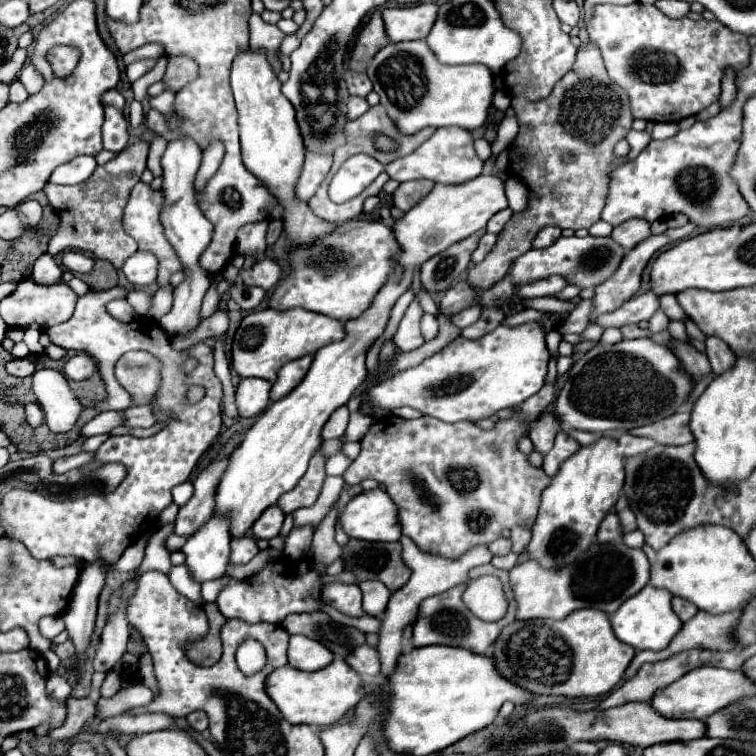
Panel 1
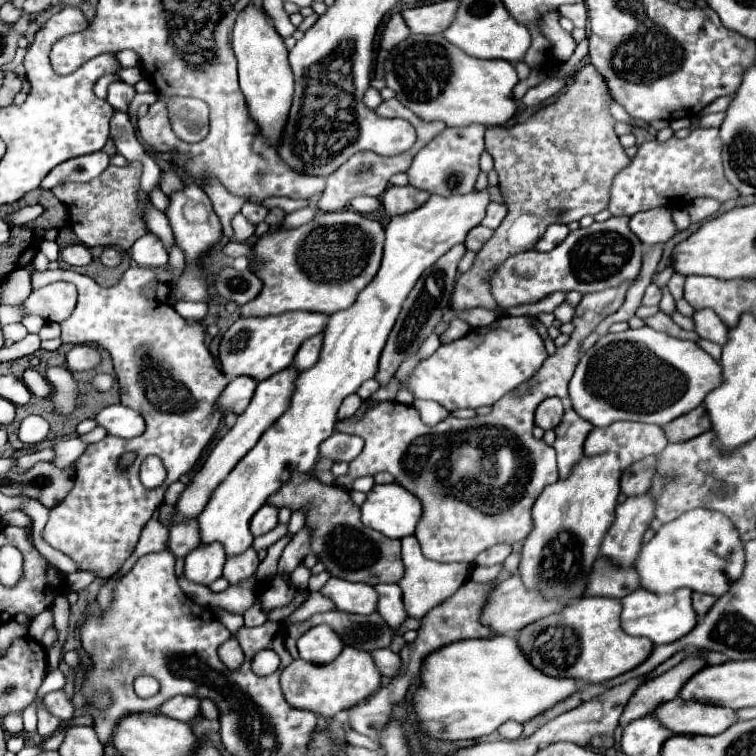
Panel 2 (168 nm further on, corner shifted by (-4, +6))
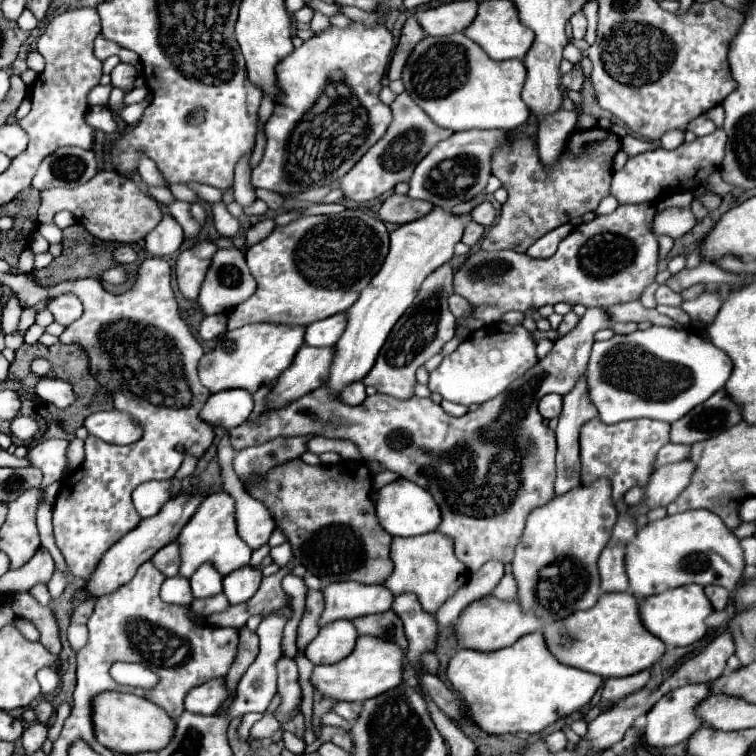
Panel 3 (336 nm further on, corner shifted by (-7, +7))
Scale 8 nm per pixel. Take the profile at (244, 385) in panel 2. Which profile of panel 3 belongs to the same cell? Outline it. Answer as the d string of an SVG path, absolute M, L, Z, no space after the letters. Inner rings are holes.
M226 390L220 394L212 394L204 408L200 410L200 416L210 426L222 426L226 430L240 426L246 422L252 414L254 402L250 392L242 390Z

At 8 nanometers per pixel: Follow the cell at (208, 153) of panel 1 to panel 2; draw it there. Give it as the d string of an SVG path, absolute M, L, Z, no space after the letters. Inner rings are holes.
M215 177L201 179L201 183L203 183L203 191L207 193L207 197L209 197L211 203L213 203L215 213L217 213L219 219L221 219L223 235L231 241L231 239L233 239L231 219L241 211L241 207L243 207L245 201L243 201L241 197L235 197L235 195L227 193L227 189L223 189L223 185L221 185Z

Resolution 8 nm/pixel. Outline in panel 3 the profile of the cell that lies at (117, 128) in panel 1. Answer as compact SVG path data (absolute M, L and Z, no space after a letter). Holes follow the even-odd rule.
M120 62L120 64L112 70L110 76L112 76L112 84L114 84L114 86L128 90L128 88L132 88L132 84L134 84L138 72L136 72L136 68L134 68L132 64Z

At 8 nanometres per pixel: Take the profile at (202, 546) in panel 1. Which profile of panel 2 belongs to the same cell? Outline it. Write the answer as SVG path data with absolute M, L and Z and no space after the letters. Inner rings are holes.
M201 543L185 557L185 577L193 583L211 585L223 573L223 565L225 565L223 545Z

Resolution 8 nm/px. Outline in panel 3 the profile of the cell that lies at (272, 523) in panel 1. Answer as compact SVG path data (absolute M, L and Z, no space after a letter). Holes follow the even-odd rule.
M224 436L218 446L218 462L222 468L222 488L226 492L230 492L230 496L236 502L238 536L252 550L256 550L268 542L268 538L274 530L274 520L270 520L270 512L266 512L266 506L262 502L254 500L242 488L242 482L238 480L238 476L232 468L232 458L234 458L234 450L230 448L230 444L226 444L226 436Z

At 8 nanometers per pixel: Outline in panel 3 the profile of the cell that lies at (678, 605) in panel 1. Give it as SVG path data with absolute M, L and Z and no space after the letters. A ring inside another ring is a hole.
M710 584L710 586L704 588L704 592L706 592L708 600L712 602L714 610L724 610L724 608L726 608L728 598L730 598L730 590L726 590L726 588L722 588L722 586L714 586L714 584Z

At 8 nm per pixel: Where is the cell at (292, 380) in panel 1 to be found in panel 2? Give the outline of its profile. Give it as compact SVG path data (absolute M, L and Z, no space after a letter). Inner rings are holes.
M315 335L311 339L307 339L301 349L297 351L295 359L293 359L293 367L297 371L305 371L309 369L311 365L315 365L317 357L319 357L319 351L321 351L321 343L323 343L323 337L321 335Z

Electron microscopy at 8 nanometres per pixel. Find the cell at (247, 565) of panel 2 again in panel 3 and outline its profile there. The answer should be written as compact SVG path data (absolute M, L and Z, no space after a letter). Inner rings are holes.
M240 568L238 572L232 572L230 576L224 578L224 594L230 600L230 604L242 604L248 602L258 586L260 586L262 574L258 568Z

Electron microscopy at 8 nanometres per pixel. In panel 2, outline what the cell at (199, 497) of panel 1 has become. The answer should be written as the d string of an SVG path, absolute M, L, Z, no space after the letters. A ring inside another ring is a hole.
M197 517L179 521L169 527L169 551L175 557L185 557L191 549L195 549L195 545L199 545L199 537L201 533Z

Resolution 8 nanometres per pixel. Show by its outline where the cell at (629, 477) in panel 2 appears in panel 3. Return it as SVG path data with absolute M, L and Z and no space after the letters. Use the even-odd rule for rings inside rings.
M668 442L666 446L660 448L658 458L656 458L656 468L670 464L670 462L678 462L678 460L686 460L690 456L690 444L672 444Z

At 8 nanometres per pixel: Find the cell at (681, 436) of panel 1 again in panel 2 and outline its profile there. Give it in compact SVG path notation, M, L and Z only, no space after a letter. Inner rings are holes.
M697 407L691 413L685 413L683 417L677 417L675 421L669 421L661 429L665 431L665 435L671 443L681 443L681 441L687 441L691 437L697 437L697 435L709 431L709 427L711 425L709 425L709 417L707 417L705 409Z

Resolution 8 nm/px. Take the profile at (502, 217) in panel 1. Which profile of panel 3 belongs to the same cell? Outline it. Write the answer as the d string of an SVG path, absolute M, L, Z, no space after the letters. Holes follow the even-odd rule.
M482 200L480 204L476 204L472 208L470 216L472 216L474 222L478 222L482 226L490 226L494 222L494 218L496 218L496 212L494 212L494 208L492 208L492 204L488 200Z

